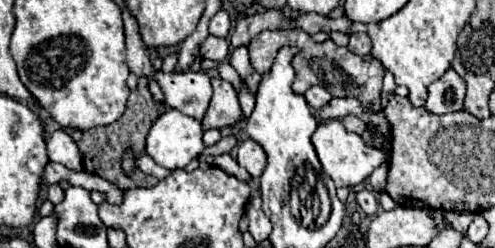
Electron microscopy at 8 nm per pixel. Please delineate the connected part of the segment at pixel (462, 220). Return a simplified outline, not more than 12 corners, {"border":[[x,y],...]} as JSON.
{"border":[[445,212],[445,218],[455,230],[467,230],[475,214]]}

